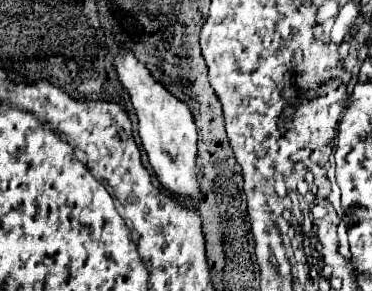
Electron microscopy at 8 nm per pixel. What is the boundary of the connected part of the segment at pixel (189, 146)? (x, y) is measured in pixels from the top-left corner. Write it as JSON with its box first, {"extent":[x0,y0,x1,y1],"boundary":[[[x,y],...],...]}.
{"extent":[113,45,199,197],"boundary":[[[119,45],[117,59],[113,61],[113,69],[117,71],[117,77],[121,85],[129,91],[131,103],[135,107],[137,119],[139,119],[139,137],[141,145],[147,153],[147,159],[151,167],[155,169],[161,185],[177,195],[189,195],[199,197],[199,185],[197,185],[197,129],[193,123],[193,115],[185,103],[181,103],[177,97],[173,97],[153,75],[149,69],[137,61],[137,57]]]}

